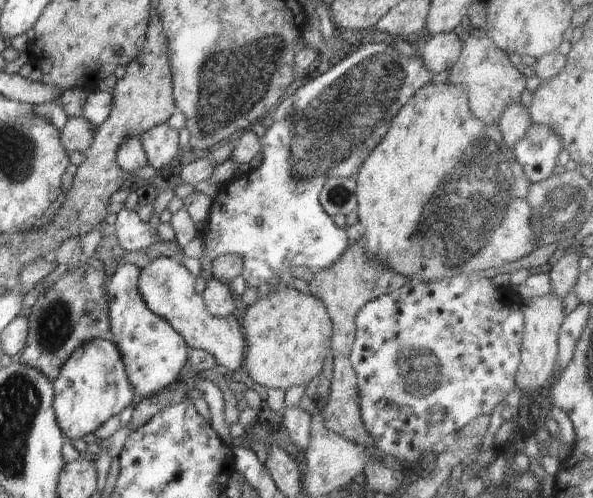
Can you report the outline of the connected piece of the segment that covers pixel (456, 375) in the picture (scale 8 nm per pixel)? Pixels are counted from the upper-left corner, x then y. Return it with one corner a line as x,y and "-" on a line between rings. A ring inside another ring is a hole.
477,271
476,273
465,273
429,283
410,279
408,283
396,291
367,303
355,315
353,323
356,333
349,363
357,381
361,417
365,430
375,441
376,447
381,449
387,458
415,464
421,460
421,455
432,451
433,445
443,441
448,434
459,432
459,429
462,429
469,421
473,421
475,417
479,417
479,415
491,417
493,409
499,403
503,403
507,393
516,386
515,375
517,375
519,365
521,365
521,343
523,343
523,331
525,329
525,317
521,313
521,308
524,305
523,300
511,287
495,287
491,278
485,277
483,271
-
431,405
441,405
445,409
445,419
441,423
435,423
435,425
427,423
427,411

